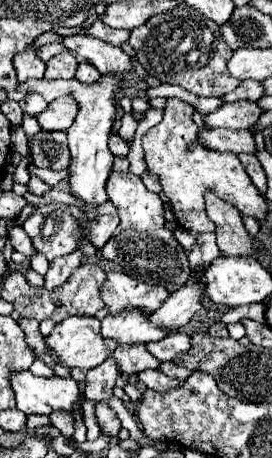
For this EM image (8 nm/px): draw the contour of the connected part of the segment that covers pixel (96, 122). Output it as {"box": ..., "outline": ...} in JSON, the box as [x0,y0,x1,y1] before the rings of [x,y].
{"box":[20,74,120,222],"outline":[[[112,74],[102,76],[94,84],[82,84],[82,82],[76,82],[74,78],[70,78],[70,80],[42,78],[42,80],[26,80],[20,84],[20,90],[38,92],[48,103],[56,100],[58,96],[66,96],[66,94],[76,98],[78,116],[68,130],[68,146],[70,146],[70,158],[72,158],[70,166],[68,166],[68,172],[70,172],[68,186],[70,186],[70,194],[76,196],[78,200],[82,200],[82,214],[90,222],[100,218],[96,208],[108,200],[108,194],[104,188],[108,174],[112,170],[112,152],[108,148],[108,134],[110,134],[110,128],[114,126],[114,110],[116,110],[114,92],[118,88],[120,88],[120,80]]]}

